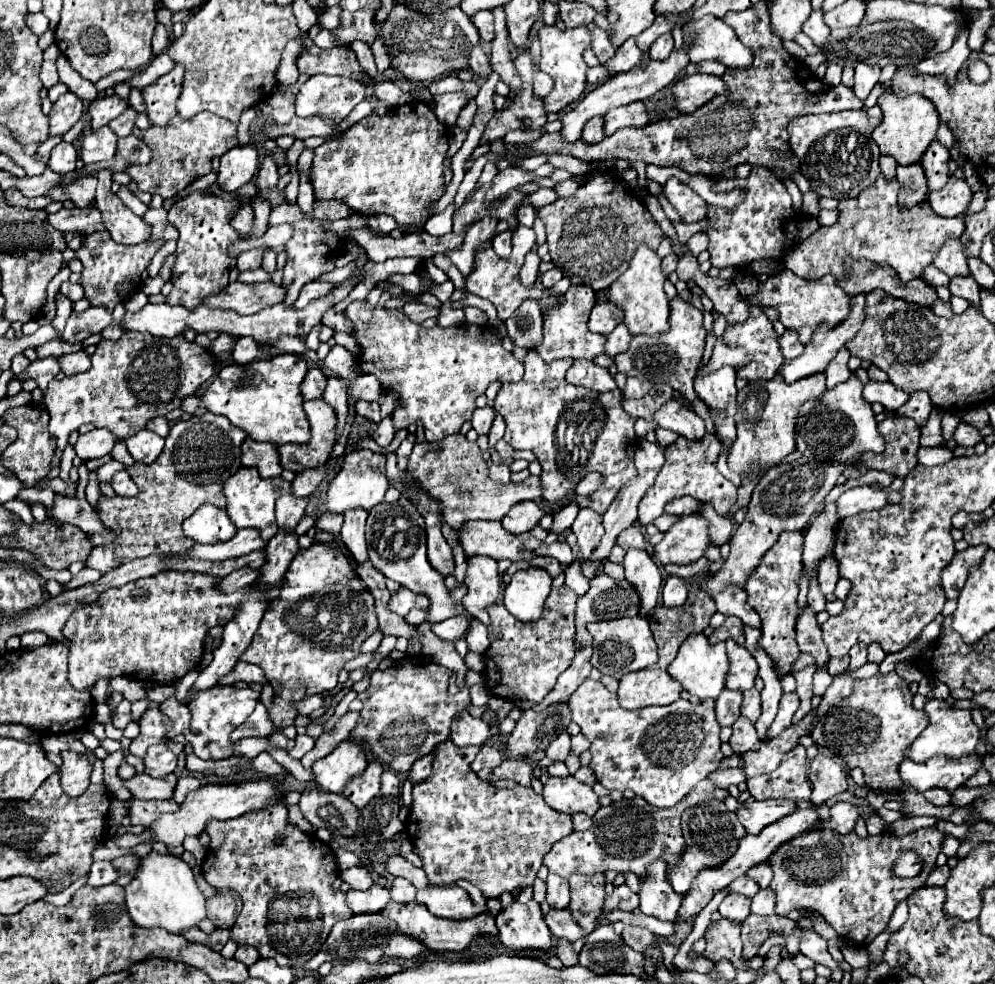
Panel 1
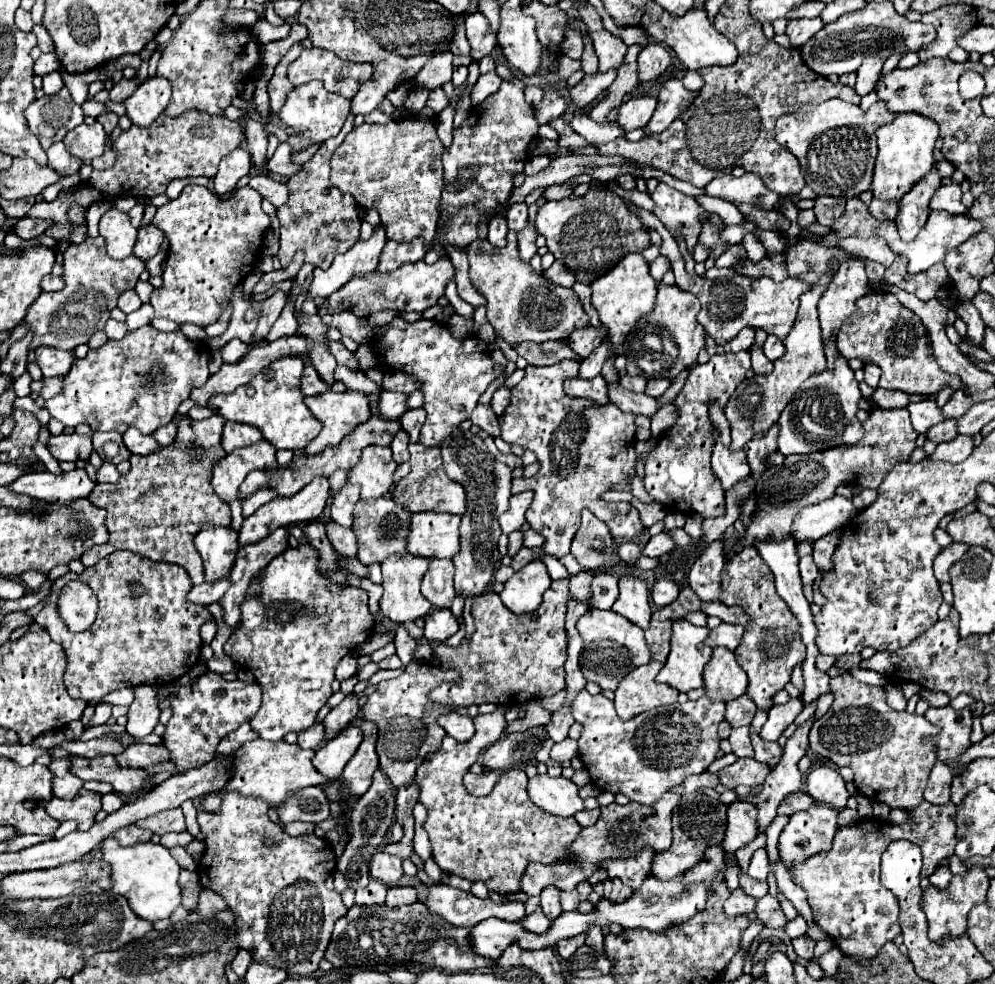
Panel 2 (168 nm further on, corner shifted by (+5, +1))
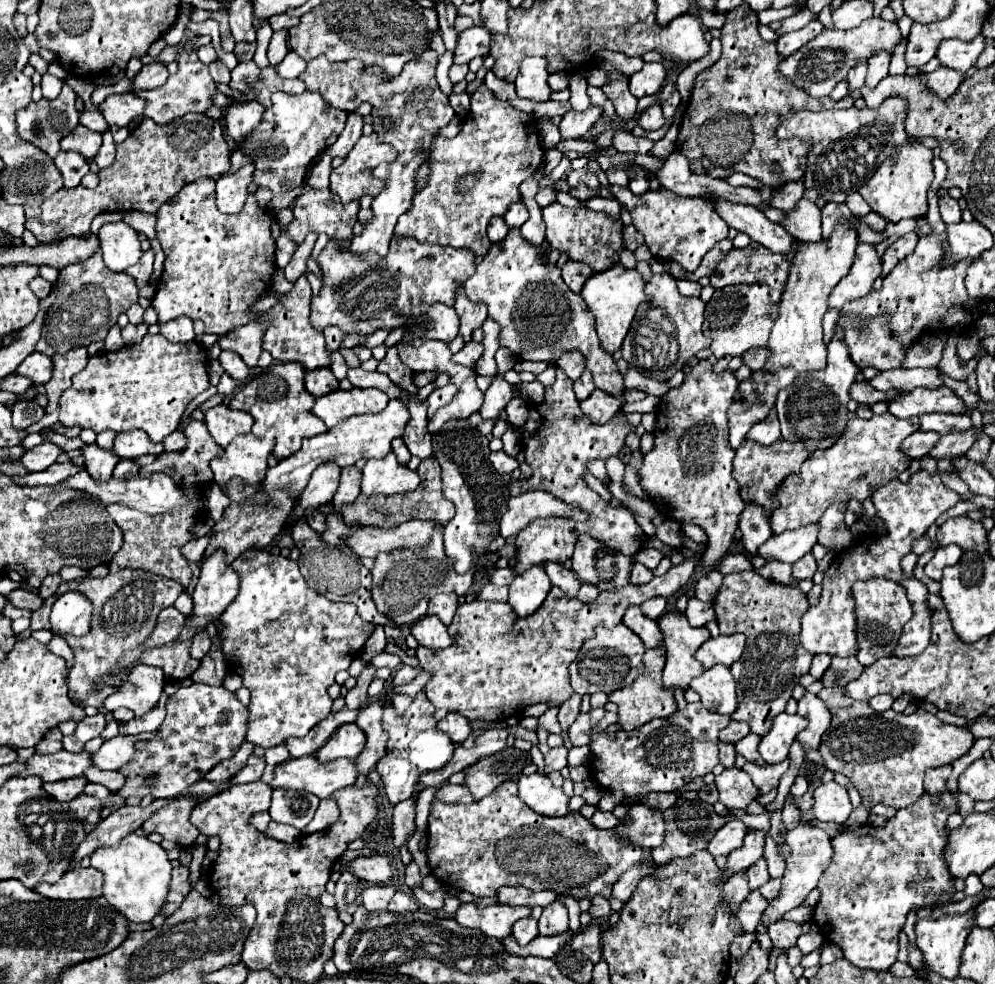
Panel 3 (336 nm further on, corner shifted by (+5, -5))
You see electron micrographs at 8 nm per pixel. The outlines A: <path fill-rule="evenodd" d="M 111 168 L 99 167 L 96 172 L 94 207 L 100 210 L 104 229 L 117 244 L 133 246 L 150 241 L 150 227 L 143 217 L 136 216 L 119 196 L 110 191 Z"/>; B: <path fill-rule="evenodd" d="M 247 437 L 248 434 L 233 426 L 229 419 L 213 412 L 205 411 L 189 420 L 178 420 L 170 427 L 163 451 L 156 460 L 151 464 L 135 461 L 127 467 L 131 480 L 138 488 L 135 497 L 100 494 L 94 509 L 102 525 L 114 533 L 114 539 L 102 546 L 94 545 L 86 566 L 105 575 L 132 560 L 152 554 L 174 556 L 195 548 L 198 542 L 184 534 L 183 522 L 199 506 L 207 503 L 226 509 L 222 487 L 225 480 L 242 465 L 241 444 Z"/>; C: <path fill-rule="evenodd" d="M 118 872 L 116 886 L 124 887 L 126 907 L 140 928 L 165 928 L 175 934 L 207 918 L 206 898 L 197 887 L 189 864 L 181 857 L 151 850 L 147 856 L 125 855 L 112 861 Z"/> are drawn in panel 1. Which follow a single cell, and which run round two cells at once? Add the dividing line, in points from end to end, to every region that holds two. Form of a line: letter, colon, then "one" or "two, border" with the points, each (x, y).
A: one
B: one
C: two, border (138, 858), (134, 876), (124, 887)

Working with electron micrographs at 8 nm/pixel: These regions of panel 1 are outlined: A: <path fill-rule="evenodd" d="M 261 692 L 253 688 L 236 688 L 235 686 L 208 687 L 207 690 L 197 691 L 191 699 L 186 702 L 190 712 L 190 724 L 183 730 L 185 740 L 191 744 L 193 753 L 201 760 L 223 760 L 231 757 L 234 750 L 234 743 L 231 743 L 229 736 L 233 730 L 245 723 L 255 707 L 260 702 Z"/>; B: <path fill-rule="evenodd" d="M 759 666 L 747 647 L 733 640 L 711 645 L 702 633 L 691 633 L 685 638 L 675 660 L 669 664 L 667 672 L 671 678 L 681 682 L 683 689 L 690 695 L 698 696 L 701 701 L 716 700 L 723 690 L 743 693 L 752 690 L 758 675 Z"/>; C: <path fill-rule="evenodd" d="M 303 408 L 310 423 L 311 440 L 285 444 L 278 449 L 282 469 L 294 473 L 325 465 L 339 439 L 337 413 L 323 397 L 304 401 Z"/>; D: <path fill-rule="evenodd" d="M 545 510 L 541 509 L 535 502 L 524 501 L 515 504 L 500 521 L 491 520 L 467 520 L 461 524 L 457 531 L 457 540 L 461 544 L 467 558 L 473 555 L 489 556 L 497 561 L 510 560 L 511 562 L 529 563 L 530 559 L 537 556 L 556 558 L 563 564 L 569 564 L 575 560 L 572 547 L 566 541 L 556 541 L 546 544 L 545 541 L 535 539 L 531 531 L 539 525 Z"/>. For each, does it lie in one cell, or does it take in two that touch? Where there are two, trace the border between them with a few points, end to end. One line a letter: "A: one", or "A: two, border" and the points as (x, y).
A: one
B: two, border (726, 641), (727, 670), (724, 675), (724, 686), (726, 688)
C: one
D: two, border (500, 521), (502, 527), (511, 533), (530, 532)

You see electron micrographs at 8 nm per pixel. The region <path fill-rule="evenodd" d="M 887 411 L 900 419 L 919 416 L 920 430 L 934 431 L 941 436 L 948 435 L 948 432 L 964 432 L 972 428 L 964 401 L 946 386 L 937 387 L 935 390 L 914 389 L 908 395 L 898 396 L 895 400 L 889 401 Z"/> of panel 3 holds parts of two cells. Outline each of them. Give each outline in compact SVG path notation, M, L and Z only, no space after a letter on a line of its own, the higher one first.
M946 386L937 387L935 390L914 389L908 395L889 401L887 411L900 419L922 416L925 413L962 415L967 412L961 397Z
M925 413L919 416L920 430L934 431L937 434L948 435L948 432L964 432L972 428L972 421L968 413L941 414Z

